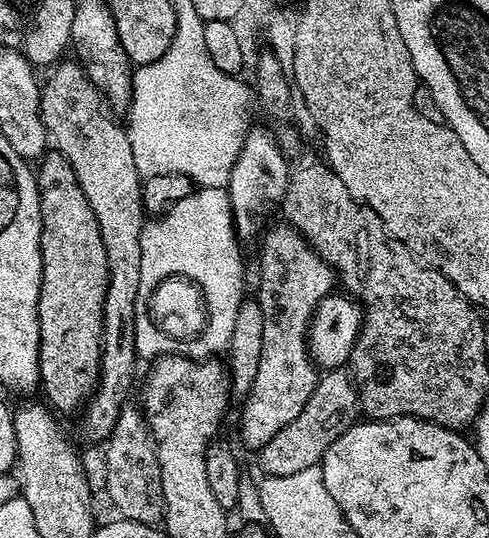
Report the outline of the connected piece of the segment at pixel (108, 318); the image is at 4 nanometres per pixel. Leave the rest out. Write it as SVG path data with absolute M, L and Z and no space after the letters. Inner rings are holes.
M76 61L65 62L58 62L48 72L49 80L44 80L41 89L41 120L48 142L57 146L54 147L56 154L62 155L71 169L75 169L75 177L79 177L79 185L87 197L87 205L91 205L91 213L95 213L95 221L99 221L99 233L103 233L103 249L107 249L109 284L103 301L101 365L95 390L84 404L85 416L81 419L82 433L91 442L101 445L108 439L111 429L115 429L115 421L122 407L126 406L128 399L125 398L133 383L133 370L139 364L135 345L135 301L139 297L139 265L143 261L141 234L147 222L147 212L141 200L143 176L135 169L135 153L131 153L128 130L113 120L116 118L111 114L105 98L99 93L99 89L95 89L81 64Z

